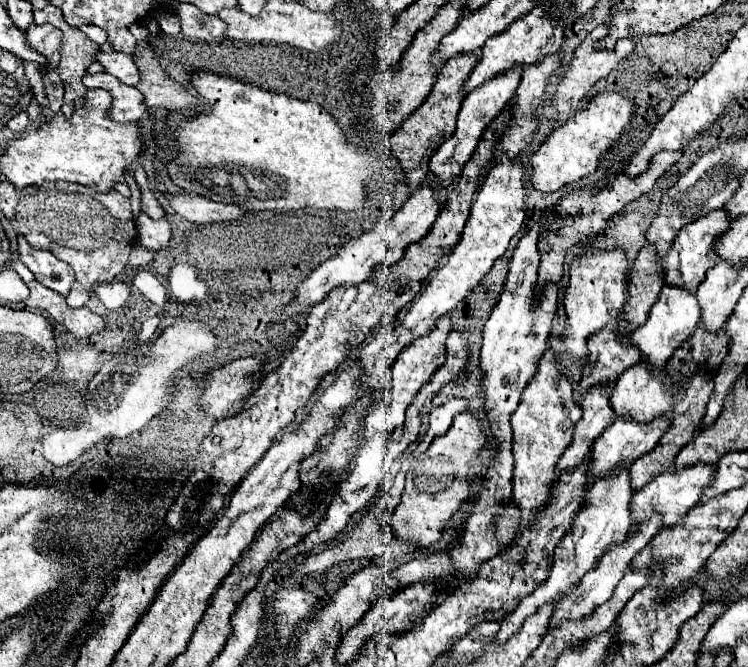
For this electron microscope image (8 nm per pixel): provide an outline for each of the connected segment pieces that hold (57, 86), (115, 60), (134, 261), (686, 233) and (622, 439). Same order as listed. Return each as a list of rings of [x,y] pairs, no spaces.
[[[49,70],[43,76],[43,82],[45,82],[47,98],[49,98],[49,108],[57,114],[61,110],[64,95],[64,88],[61,80],[59,80],[59,74],[55,70]]]
[[[95,52],[95,60],[103,66],[103,72],[115,76],[119,82],[127,84],[127,86],[135,86],[135,82],[139,82],[139,70],[133,64],[129,54],[123,52]]]
[[[135,246],[131,250],[131,254],[129,254],[129,260],[127,260],[129,264],[127,266],[131,266],[131,268],[143,268],[143,266],[147,266],[153,260],[153,256],[155,256],[155,252],[151,252],[147,248],[141,248],[141,246]]]
[[[715,210],[703,218],[699,218],[697,222],[691,222],[689,226],[683,226],[683,230],[679,232],[679,236],[675,238],[671,250],[667,252],[667,256],[661,260],[661,268],[663,268],[663,280],[669,286],[679,286],[679,288],[687,288],[687,292],[695,294],[699,282],[703,282],[705,272],[715,266],[715,262],[719,262],[719,258],[715,256],[715,244],[717,238],[731,226],[731,220],[727,216],[725,210]]]
[[[617,418],[611,426],[607,426],[607,430],[603,430],[603,434],[591,446],[591,452],[589,452],[591,454],[591,478],[603,478],[603,474],[611,474],[611,470],[615,470],[615,466],[629,468],[635,462],[635,458],[639,458],[655,448],[657,440],[665,434],[667,428],[669,428],[667,418],[655,418],[649,424],[639,424],[629,418]]]

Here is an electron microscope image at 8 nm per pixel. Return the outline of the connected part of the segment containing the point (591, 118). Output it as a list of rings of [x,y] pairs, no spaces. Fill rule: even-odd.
[[[603,92],[591,98],[589,104],[575,114],[575,118],[565,122],[561,128],[553,130],[539,146],[539,150],[531,154],[529,182],[533,184],[533,188],[539,192],[555,192],[561,186],[591,174],[597,168],[599,158],[611,146],[615,146],[631,116],[633,116],[633,102],[617,92]]]

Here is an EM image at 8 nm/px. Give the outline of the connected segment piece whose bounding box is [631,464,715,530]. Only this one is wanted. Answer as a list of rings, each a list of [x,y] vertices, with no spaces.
[[[695,464],[683,470],[667,470],[659,474],[643,490],[635,492],[635,498],[631,498],[631,508],[635,508],[635,514],[631,514],[631,518],[635,518],[635,522],[631,522],[631,530],[637,530],[639,522],[647,522],[647,518],[651,518],[651,510],[663,518],[663,526],[673,526],[675,522],[679,522],[679,518],[683,518],[683,514],[687,514],[687,510],[691,510],[691,506],[697,506],[703,488],[713,478],[715,468],[705,464]]]

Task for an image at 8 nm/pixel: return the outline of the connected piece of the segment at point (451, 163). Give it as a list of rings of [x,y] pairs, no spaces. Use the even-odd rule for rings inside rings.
[[[515,66],[515,68],[507,70],[503,76],[487,80],[485,84],[481,84],[477,90],[473,90],[463,100],[461,110],[457,114],[457,130],[431,156],[431,160],[429,160],[429,174],[435,174],[435,178],[439,178],[439,182],[451,182],[451,184],[453,184],[455,178],[459,178],[465,162],[475,152],[475,148],[479,144],[479,138],[483,136],[483,132],[487,130],[487,126],[497,118],[497,114],[507,106],[507,102],[511,100],[511,94],[519,86],[519,80],[521,80],[521,68]]]

